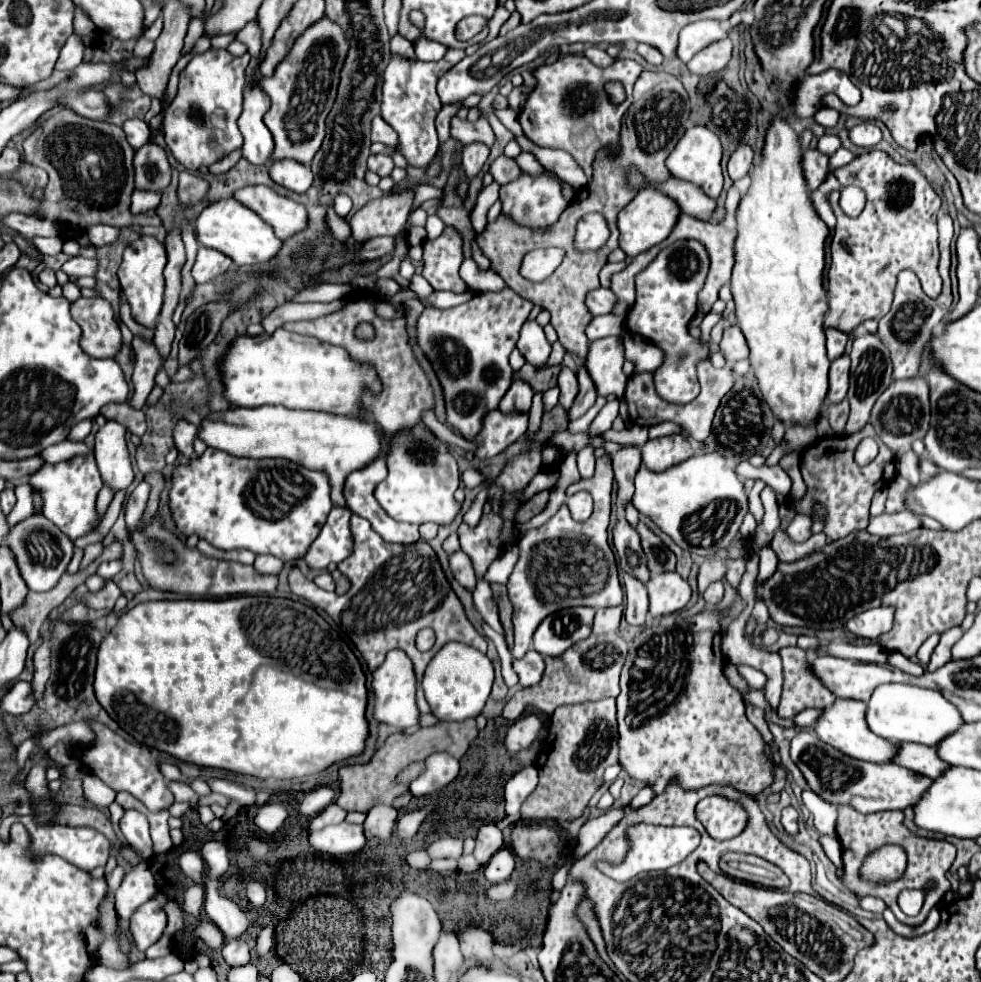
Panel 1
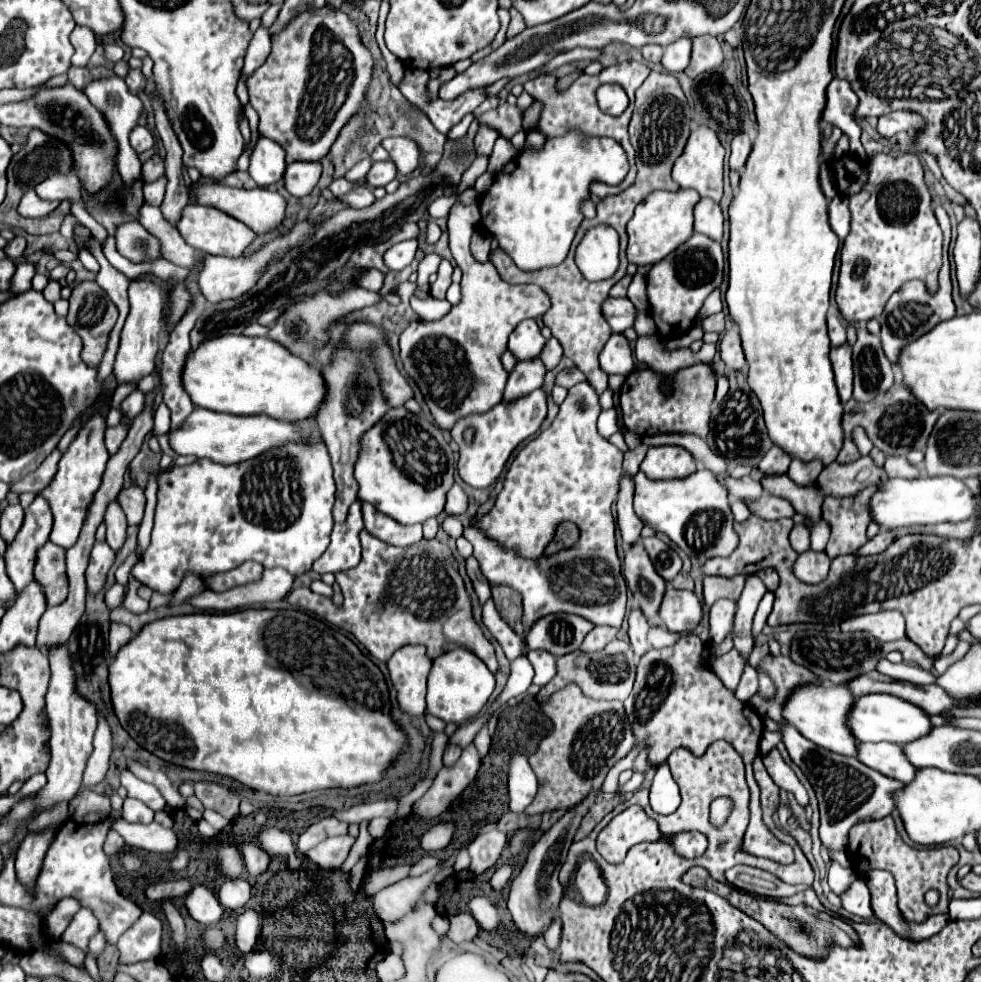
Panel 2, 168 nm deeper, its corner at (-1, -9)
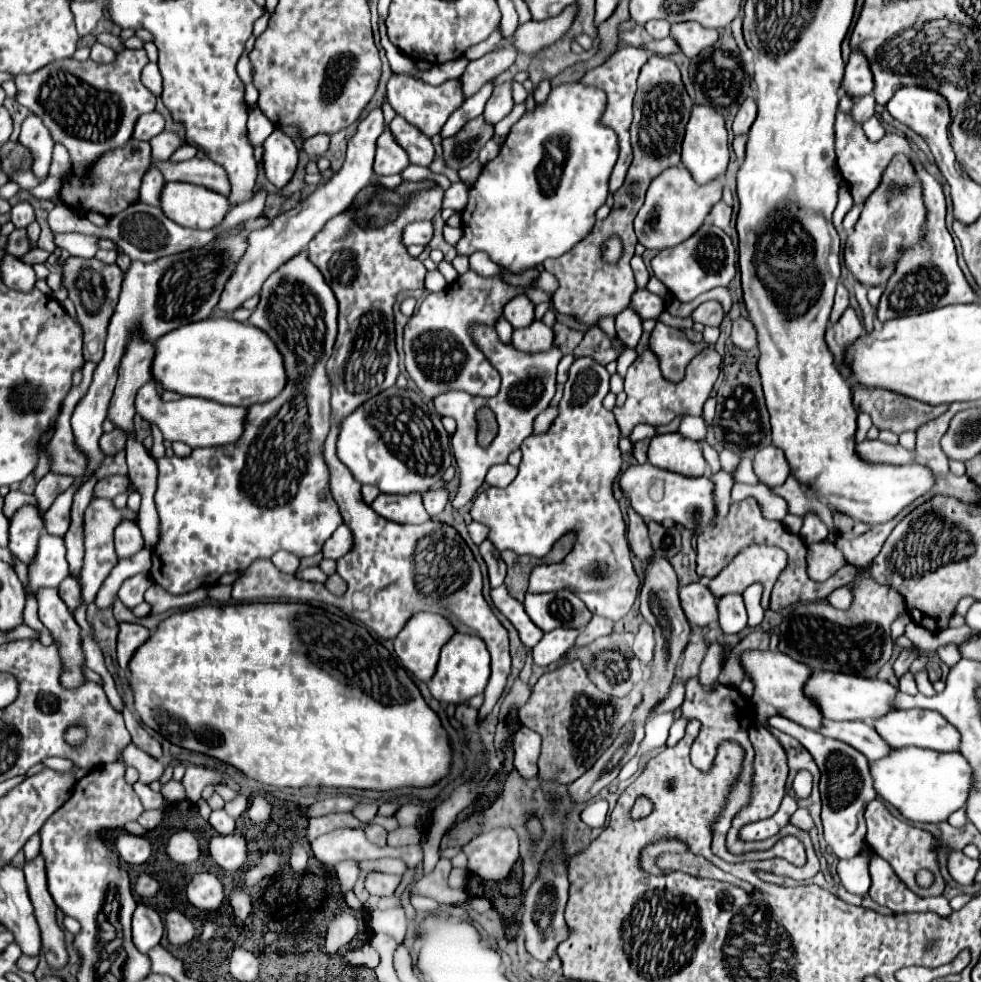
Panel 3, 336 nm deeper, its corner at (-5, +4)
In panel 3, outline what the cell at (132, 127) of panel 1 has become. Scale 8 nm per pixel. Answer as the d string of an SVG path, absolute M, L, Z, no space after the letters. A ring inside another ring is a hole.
M153 111L153 113L147 113L147 115L141 115L135 123L135 131L133 131L133 139L139 139L139 141L151 141L155 135L159 135L163 131L163 117Z

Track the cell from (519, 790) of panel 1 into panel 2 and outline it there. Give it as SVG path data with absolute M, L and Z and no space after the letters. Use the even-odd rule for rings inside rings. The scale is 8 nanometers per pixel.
M513 754L509 760L509 808L521 814L535 798L537 776L525 754Z

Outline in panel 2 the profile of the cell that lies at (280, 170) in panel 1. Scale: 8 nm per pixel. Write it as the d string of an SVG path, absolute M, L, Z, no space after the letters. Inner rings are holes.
M293 162L285 170L285 188L297 196L307 196L321 176L321 162Z

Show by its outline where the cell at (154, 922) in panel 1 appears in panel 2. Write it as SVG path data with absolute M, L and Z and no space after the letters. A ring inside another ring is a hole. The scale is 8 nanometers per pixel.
M149 912L141 914L139 920L119 938L117 950L121 964L157 958L161 950L161 922Z

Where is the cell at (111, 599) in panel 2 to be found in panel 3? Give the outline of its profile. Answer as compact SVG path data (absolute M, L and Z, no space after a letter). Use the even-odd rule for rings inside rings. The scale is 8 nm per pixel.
M133 575L131 579L125 579L121 589L119 589L119 599L123 601L125 607L133 609L139 603L143 603L143 593L147 591L147 587L151 585L151 577L149 575Z

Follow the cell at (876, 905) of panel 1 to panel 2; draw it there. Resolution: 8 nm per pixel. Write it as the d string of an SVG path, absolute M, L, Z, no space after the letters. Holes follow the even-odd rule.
M855 880L841 896L841 906L851 912L857 914L861 918L869 918L873 916L871 912L871 896L869 896L869 888L863 880Z

